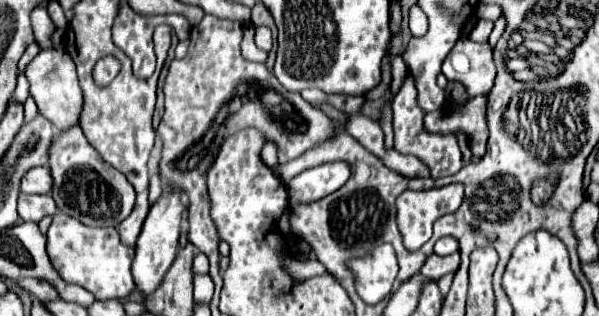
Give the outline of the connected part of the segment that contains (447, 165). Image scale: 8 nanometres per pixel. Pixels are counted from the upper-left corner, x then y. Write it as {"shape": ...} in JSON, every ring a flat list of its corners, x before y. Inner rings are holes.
{"shape":[[405,73,405,81,399,89,399,93,393,99,395,107,395,119,393,119,393,133,395,133,395,149,399,153,411,153,423,159,431,171,432,178,452,176,463,167,461,149,457,145,455,135,431,135,423,127,423,111,417,105,417,89,415,81,409,73],[439,174,439,176,437,176]]}

